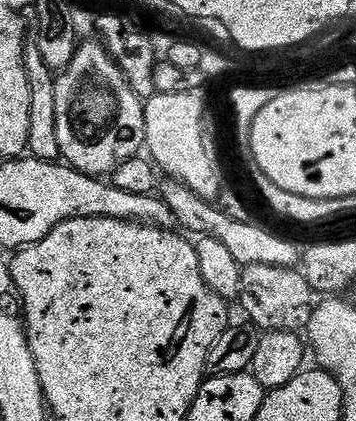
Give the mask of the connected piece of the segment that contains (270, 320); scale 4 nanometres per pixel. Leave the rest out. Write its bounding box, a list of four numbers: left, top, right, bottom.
[238,264,318,333]

